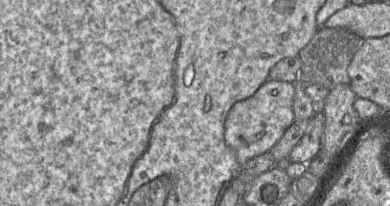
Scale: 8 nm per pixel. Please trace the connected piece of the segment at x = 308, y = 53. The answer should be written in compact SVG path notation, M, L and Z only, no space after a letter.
M319 28L310 42L298 54L302 66L298 81L293 83L318 84L328 90L340 84L349 85L348 66L363 42L362 37L345 28Z

